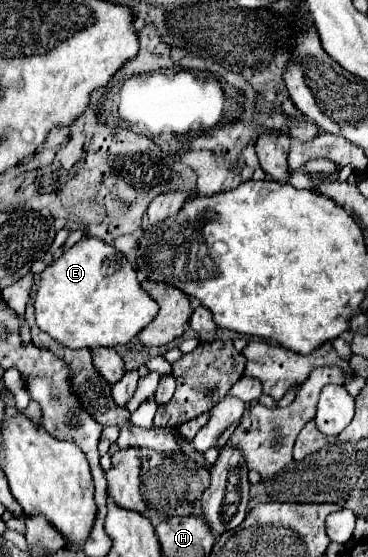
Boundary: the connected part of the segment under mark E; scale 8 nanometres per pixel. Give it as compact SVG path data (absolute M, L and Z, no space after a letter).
M85 236L63 256L59 256L51 266L41 272L39 290L35 296L35 316L37 326L47 332L55 342L67 348L113 348L131 342L155 316L157 302L139 286L135 266L113 246L105 244L101 238Z

